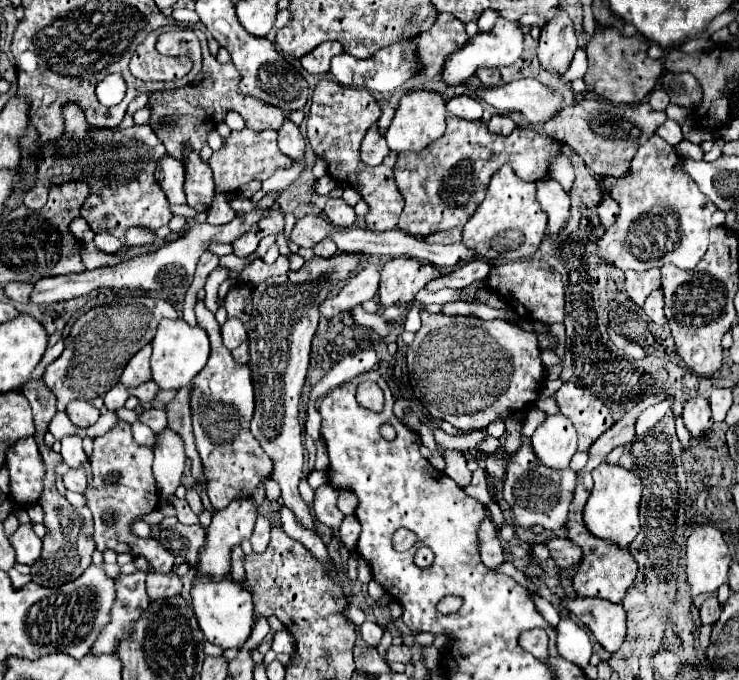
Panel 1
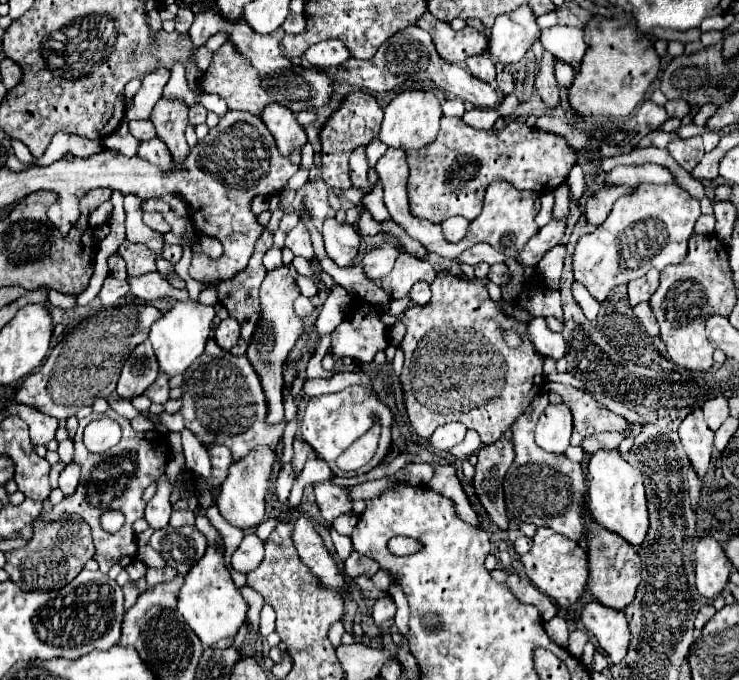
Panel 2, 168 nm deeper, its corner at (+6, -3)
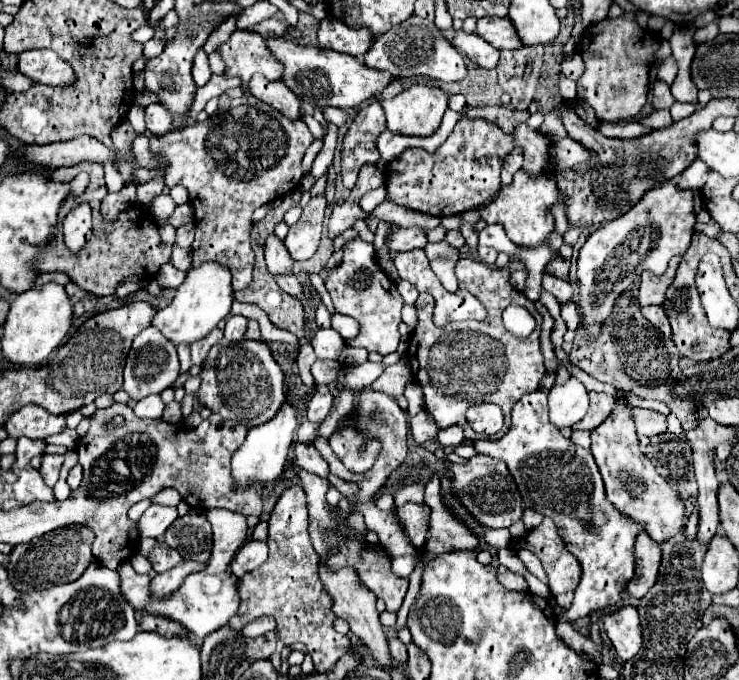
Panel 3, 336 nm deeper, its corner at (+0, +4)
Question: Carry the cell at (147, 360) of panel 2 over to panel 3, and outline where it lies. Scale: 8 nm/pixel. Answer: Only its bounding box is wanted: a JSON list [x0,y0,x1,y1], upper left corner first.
[123,327,179,401]

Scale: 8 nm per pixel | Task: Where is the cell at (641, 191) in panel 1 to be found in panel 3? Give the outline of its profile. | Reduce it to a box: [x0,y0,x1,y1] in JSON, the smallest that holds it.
[577,181,693,335]

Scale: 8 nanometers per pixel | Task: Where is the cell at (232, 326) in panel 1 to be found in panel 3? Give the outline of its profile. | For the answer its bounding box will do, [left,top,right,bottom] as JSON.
[225,315,247,341]

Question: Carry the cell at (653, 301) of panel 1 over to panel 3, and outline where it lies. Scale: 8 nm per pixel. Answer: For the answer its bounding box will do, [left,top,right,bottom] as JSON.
[641,305,671,337]

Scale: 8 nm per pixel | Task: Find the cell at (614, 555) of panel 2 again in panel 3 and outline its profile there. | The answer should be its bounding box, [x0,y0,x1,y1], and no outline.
[627,533,661,597]

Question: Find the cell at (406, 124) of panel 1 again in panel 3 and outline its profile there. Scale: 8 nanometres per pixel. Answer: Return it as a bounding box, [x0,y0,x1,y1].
[381,85,447,137]

